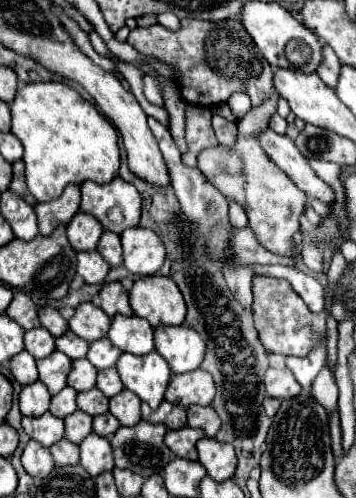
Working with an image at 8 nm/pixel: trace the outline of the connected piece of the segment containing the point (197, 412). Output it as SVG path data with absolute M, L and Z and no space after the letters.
M190 406L188 408L188 426L202 428L208 438L214 438L220 430L220 416L210 406Z

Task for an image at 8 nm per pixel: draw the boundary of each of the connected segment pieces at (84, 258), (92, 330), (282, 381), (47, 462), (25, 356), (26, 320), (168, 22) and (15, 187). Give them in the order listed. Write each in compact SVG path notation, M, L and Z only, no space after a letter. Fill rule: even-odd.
M80 252L78 254L78 274L86 284L102 284L110 266L102 260L98 252Z
M82 302L68 322L70 330L88 342L104 338L110 328L110 318L92 302Z
M268 368L264 384L266 384L266 394L270 398L280 398L280 400L294 398L302 390L288 368Z
M30 440L22 452L22 466L30 476L44 478L52 472L54 460L52 460L52 454L46 446L42 446L36 440Z
M26 350L16 354L12 360L10 360L10 372L12 376L22 384L32 384L38 380L38 368L36 368L36 360L34 356L30 356Z
M16 292L14 294L14 300L10 302L6 314L16 320L22 328L26 330L32 330L32 328L38 328L40 326L40 320L38 320L38 306L32 302L30 296L26 296L24 292Z
M164 12L157 15L157 22L165 28L168 28L168 30L178 30L180 28L180 20L172 12Z
M16 160L12 164L12 170L14 170L14 178L12 178L12 184L10 184L10 190L16 192L18 196L22 198L28 198L30 192L28 192L28 186L26 186L26 176L24 176L24 162L22 160Z

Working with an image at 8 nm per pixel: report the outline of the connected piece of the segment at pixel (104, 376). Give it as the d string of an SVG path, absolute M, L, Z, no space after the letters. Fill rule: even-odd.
M108 368L108 370L100 370L98 372L98 384L96 384L108 398L116 396L124 386L122 386L122 380L118 376L118 370L116 368Z

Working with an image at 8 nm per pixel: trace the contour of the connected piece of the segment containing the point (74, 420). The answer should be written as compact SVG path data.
M76 410L74 414L64 418L66 422L66 438L72 440L74 444L80 444L90 432L92 432L92 416L88 416L82 410Z

